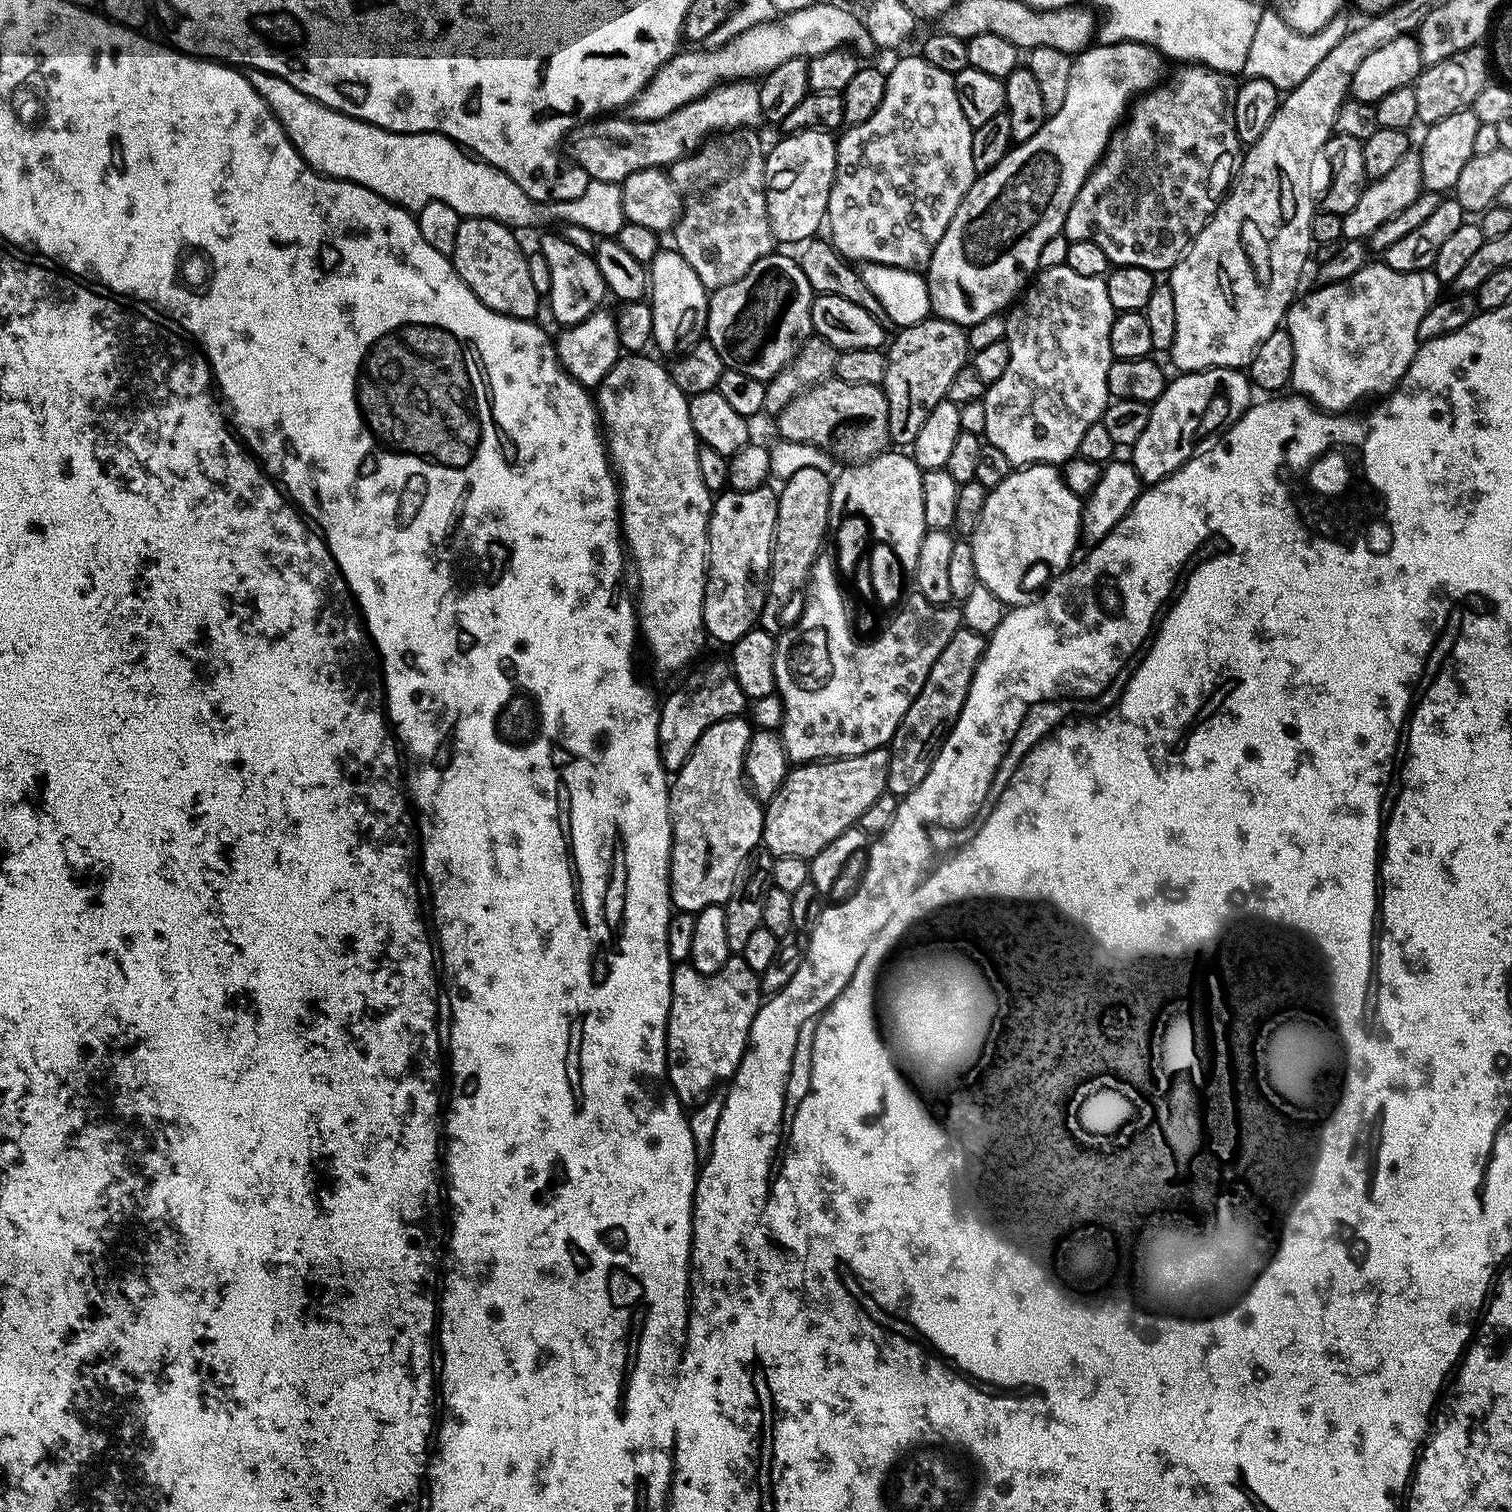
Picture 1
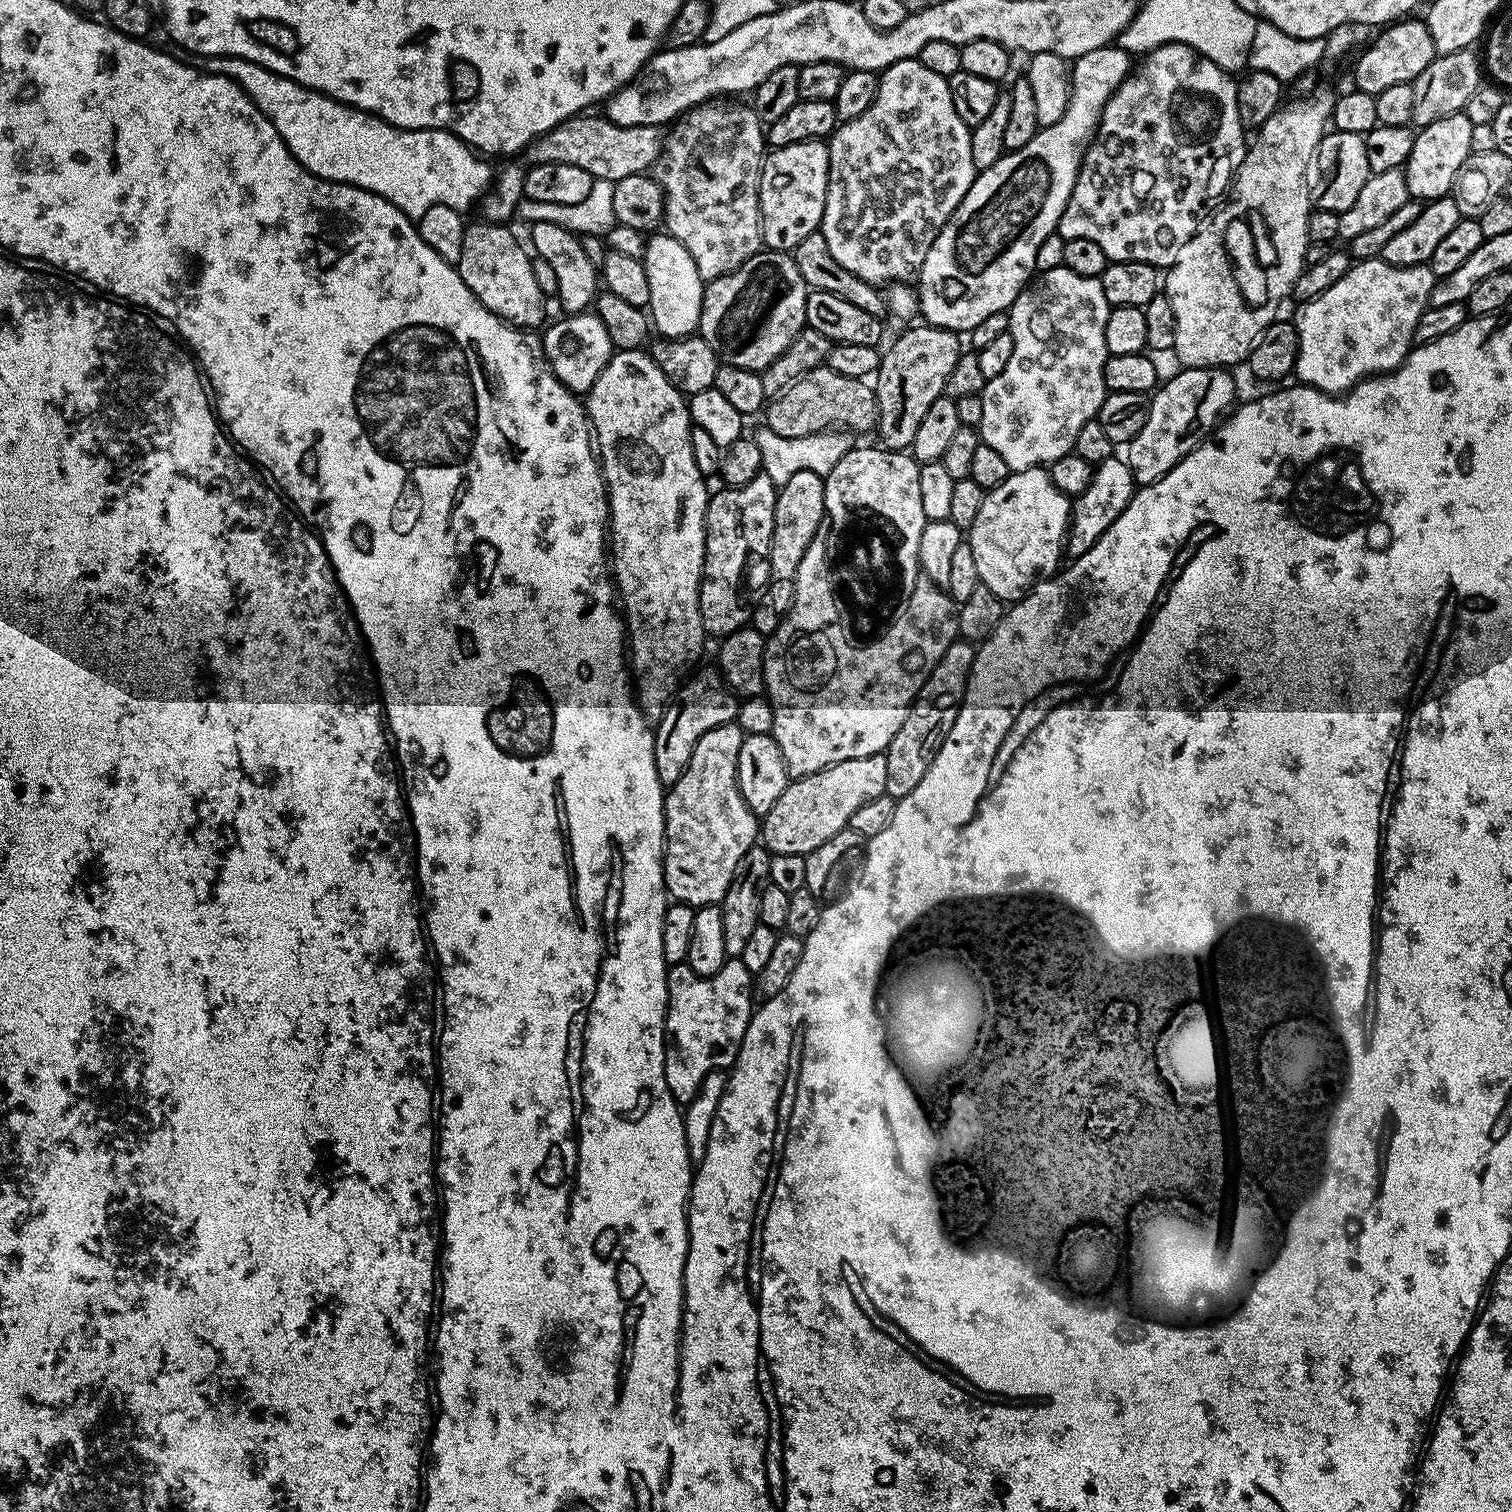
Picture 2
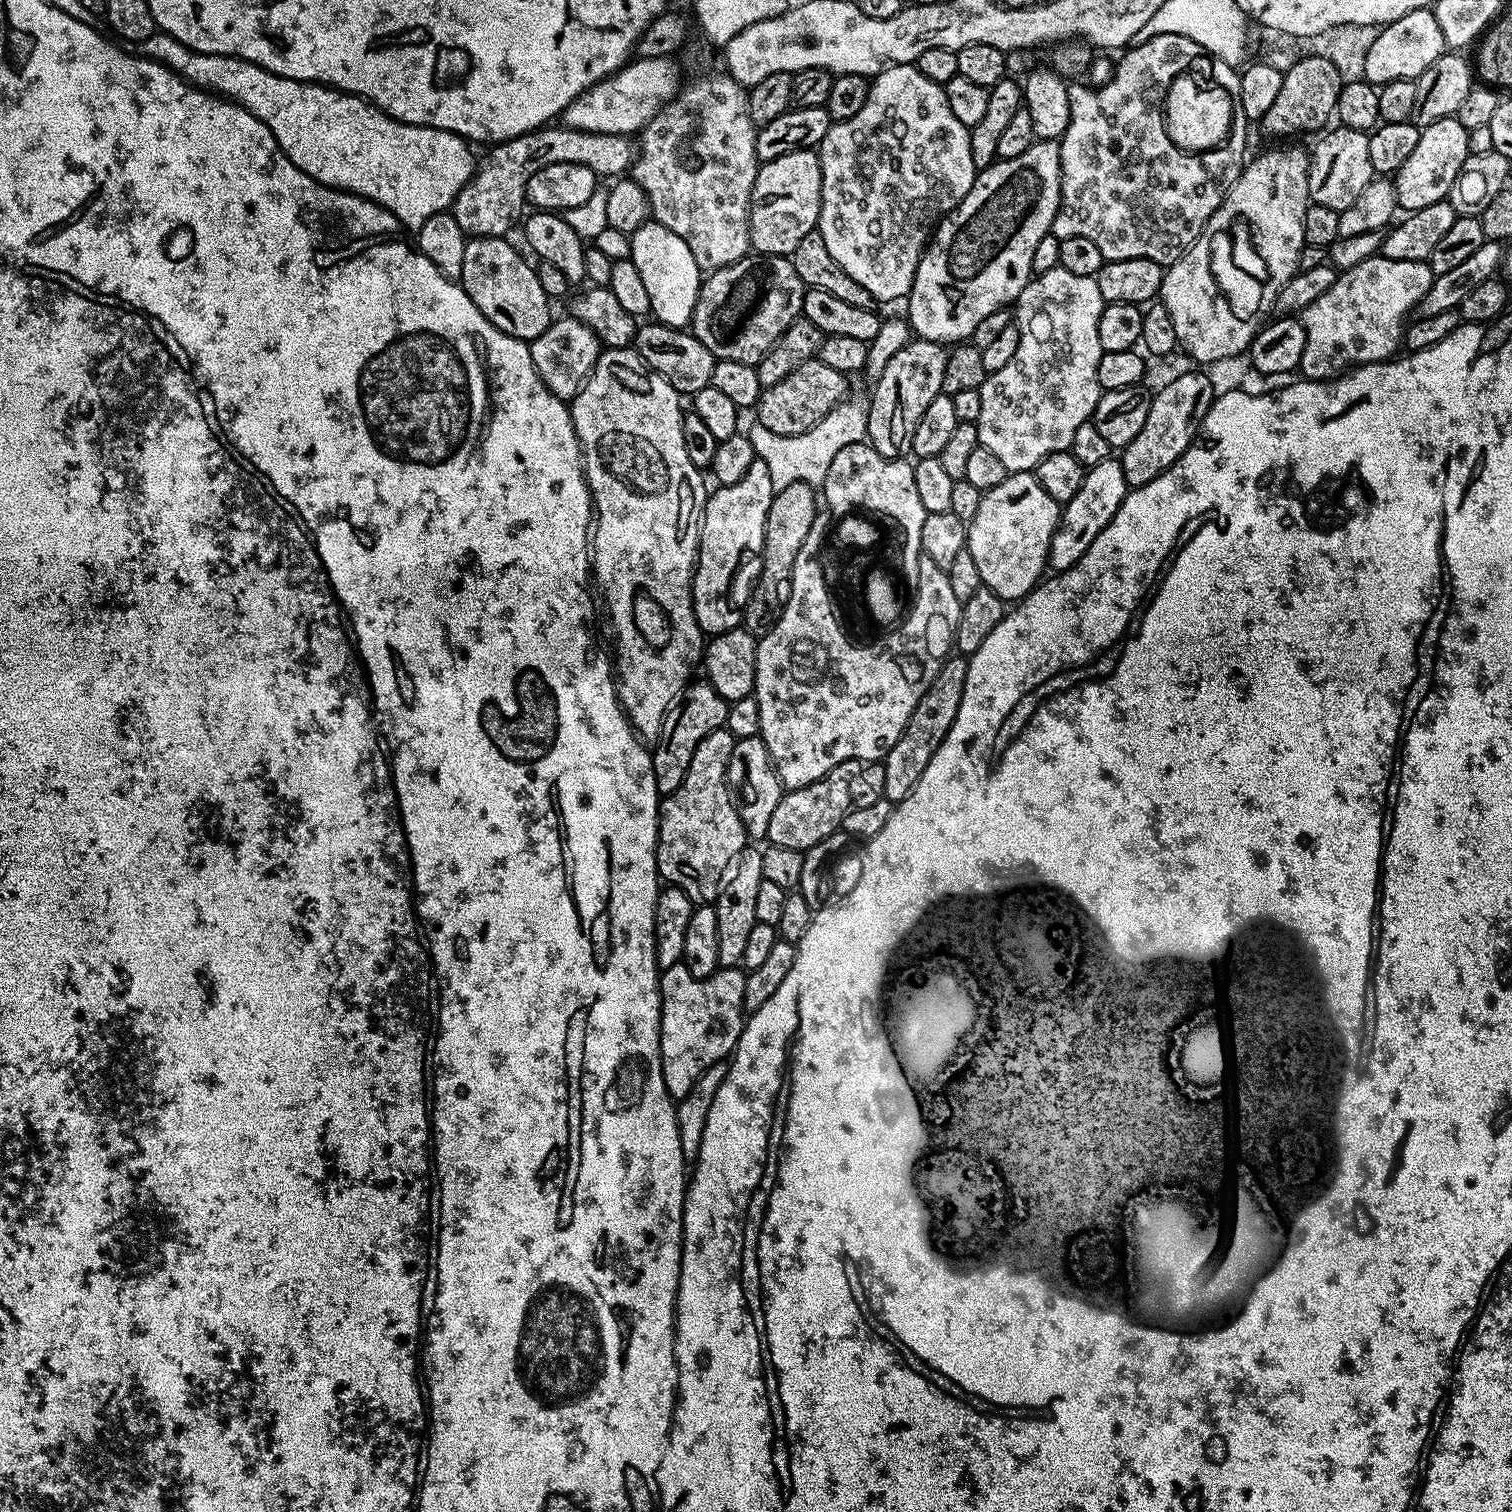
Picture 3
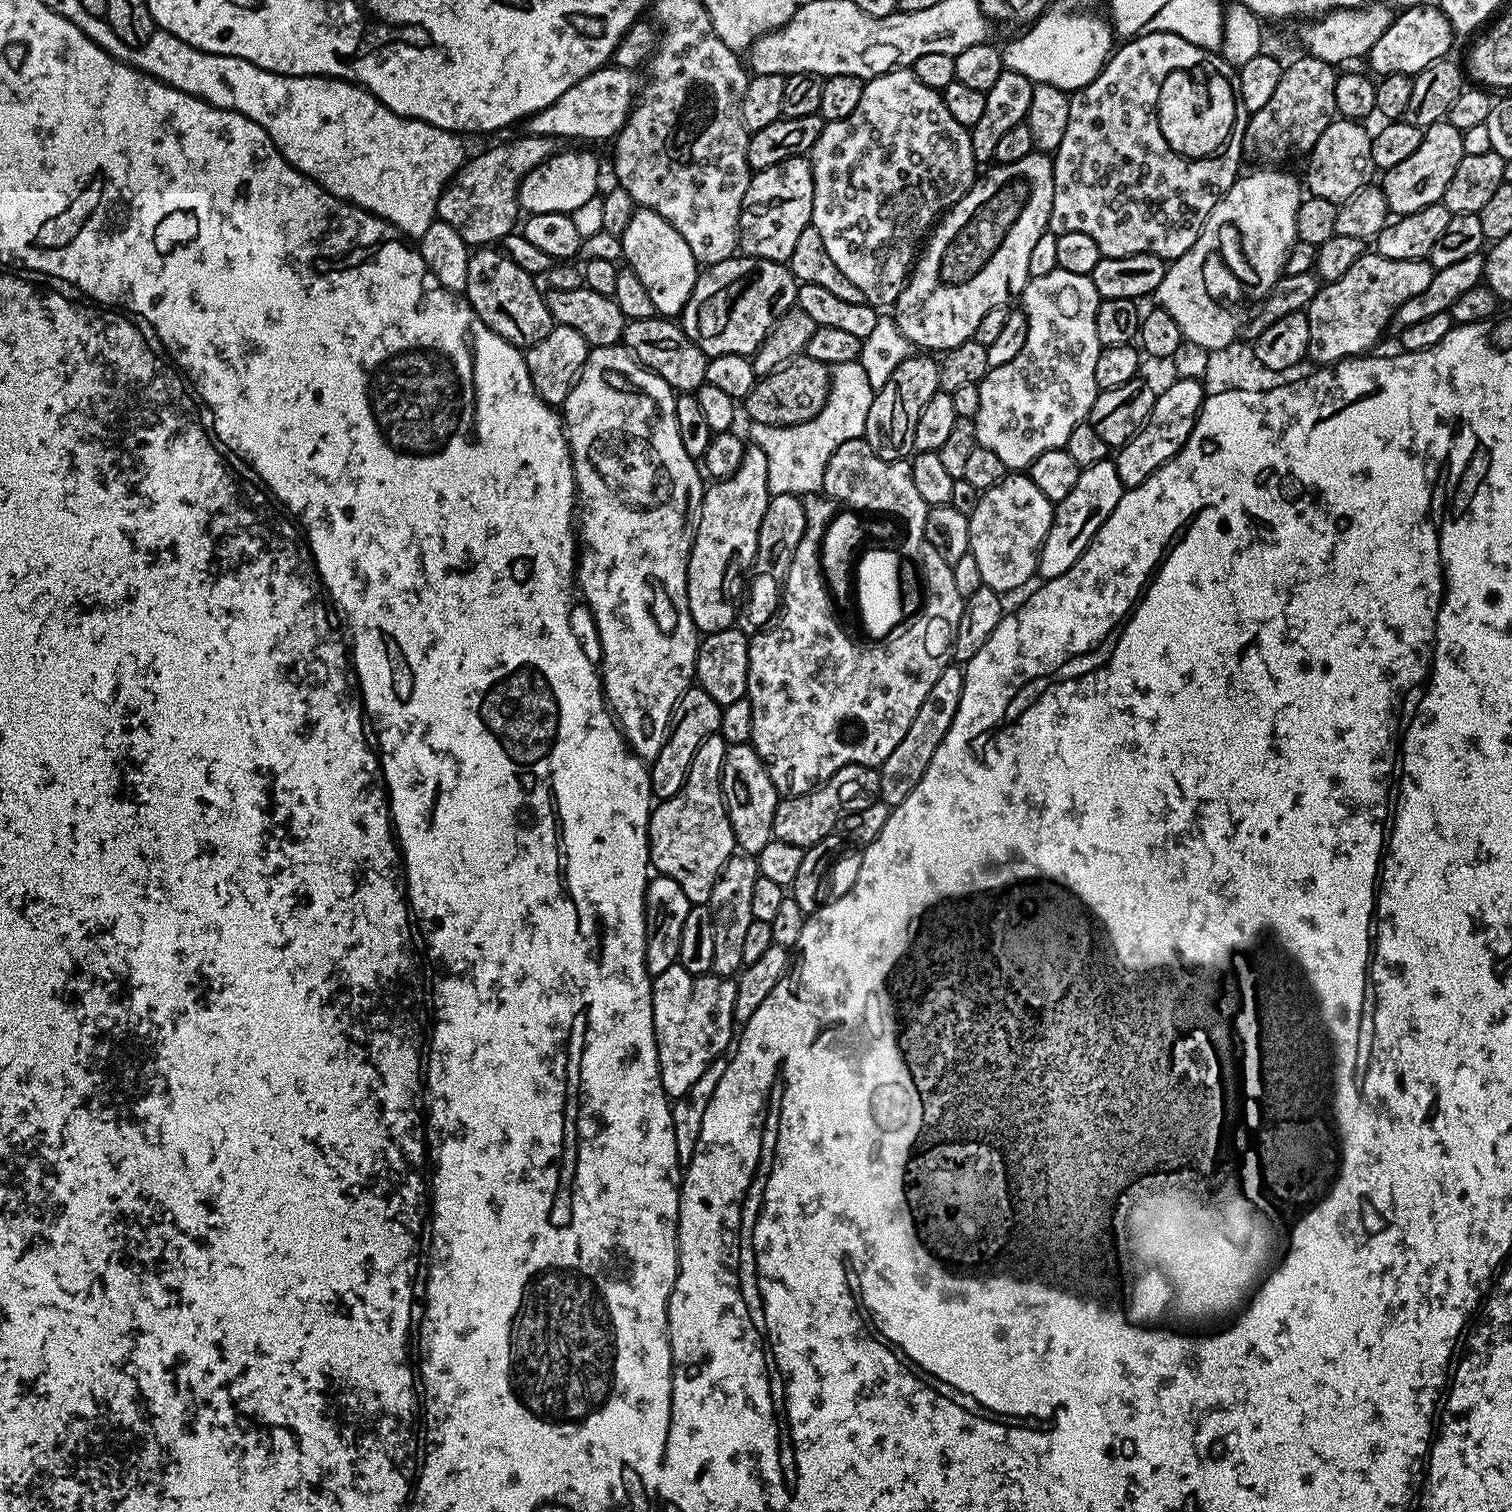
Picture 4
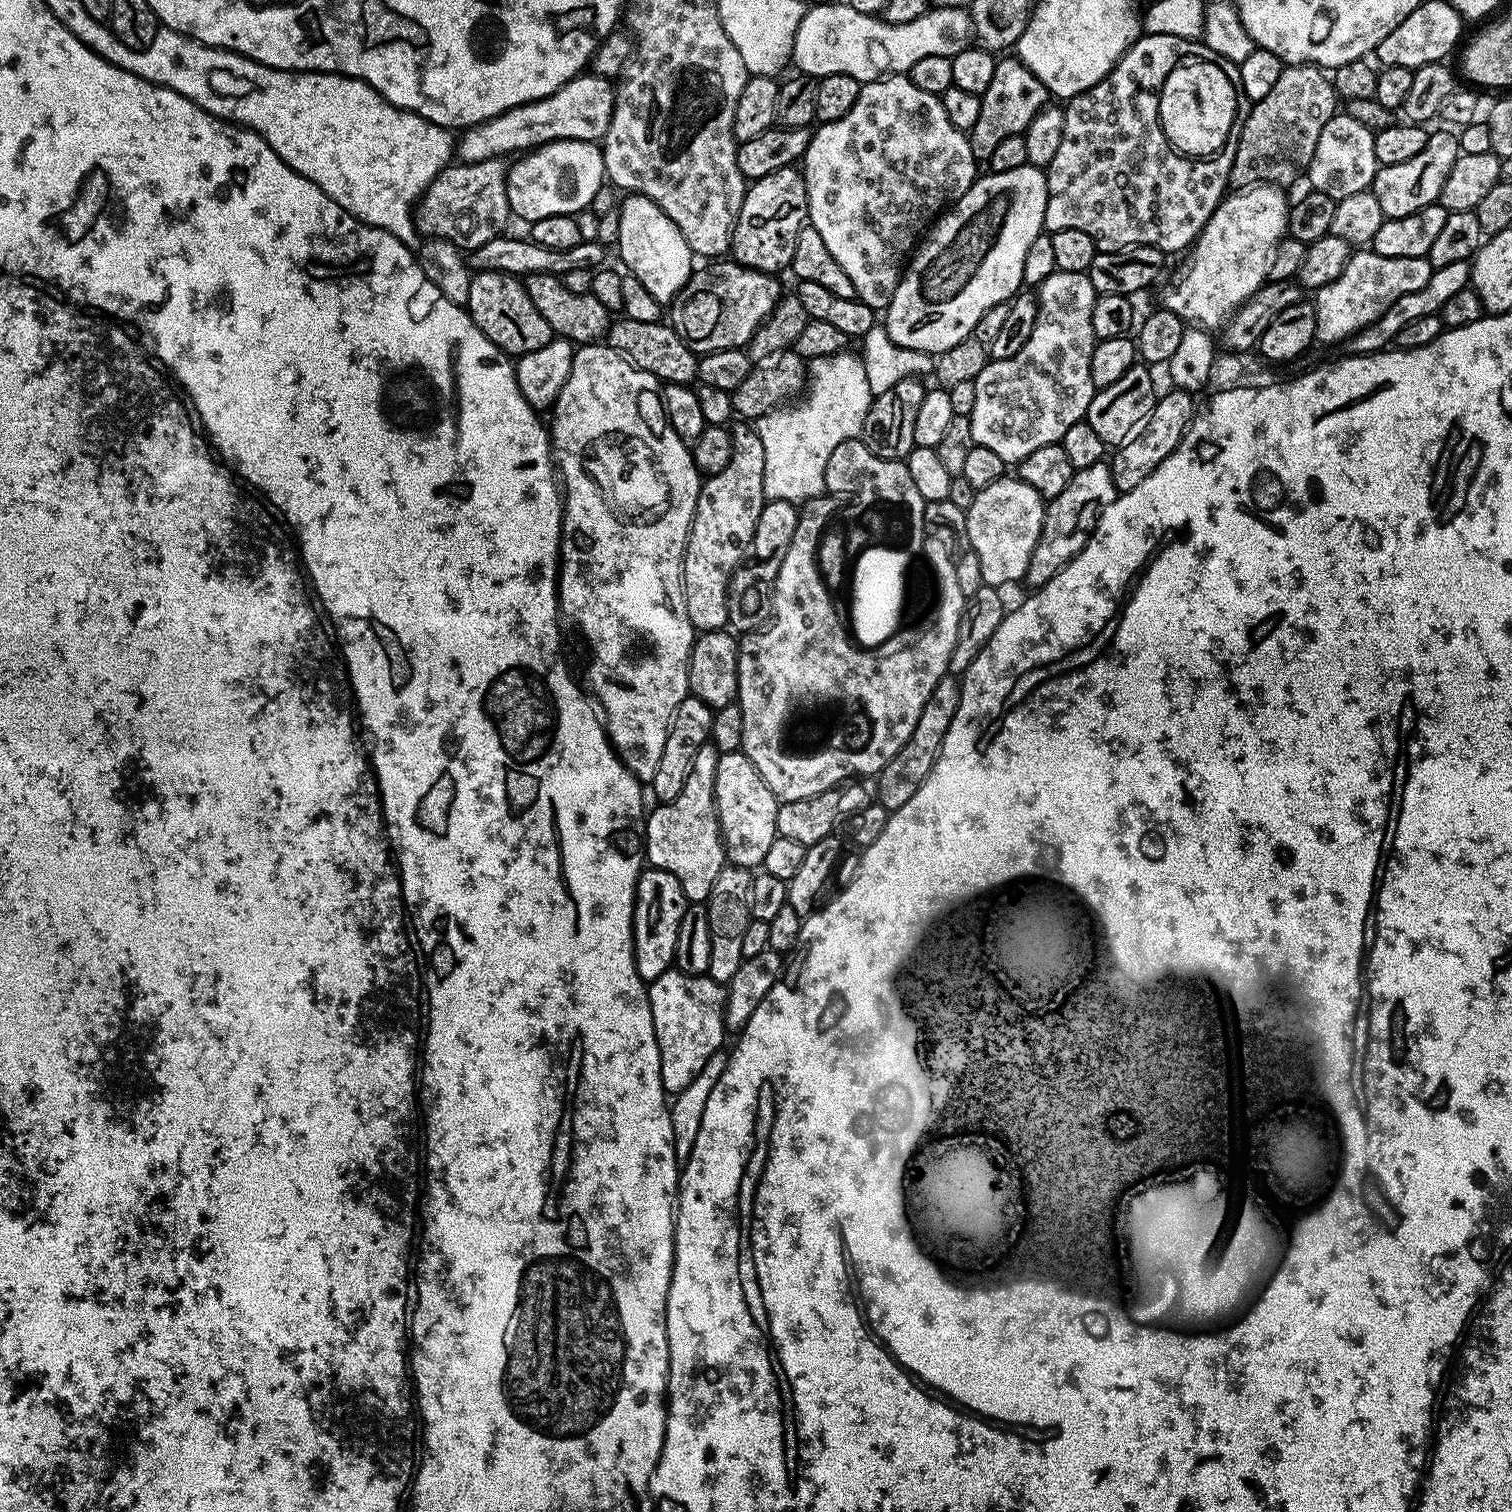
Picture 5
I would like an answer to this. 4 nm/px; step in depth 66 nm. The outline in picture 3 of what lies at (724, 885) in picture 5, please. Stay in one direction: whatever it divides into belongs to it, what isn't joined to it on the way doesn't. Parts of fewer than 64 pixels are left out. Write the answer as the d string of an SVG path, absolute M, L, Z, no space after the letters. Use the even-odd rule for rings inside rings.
M745 846L730 858L726 870L722 870L720 888L716 892L714 907L718 918L718 958L726 968L735 968L740 959L748 952L748 943L752 940L752 931L758 928L756 922L756 896L758 886L762 886L762 851L756 846Z

